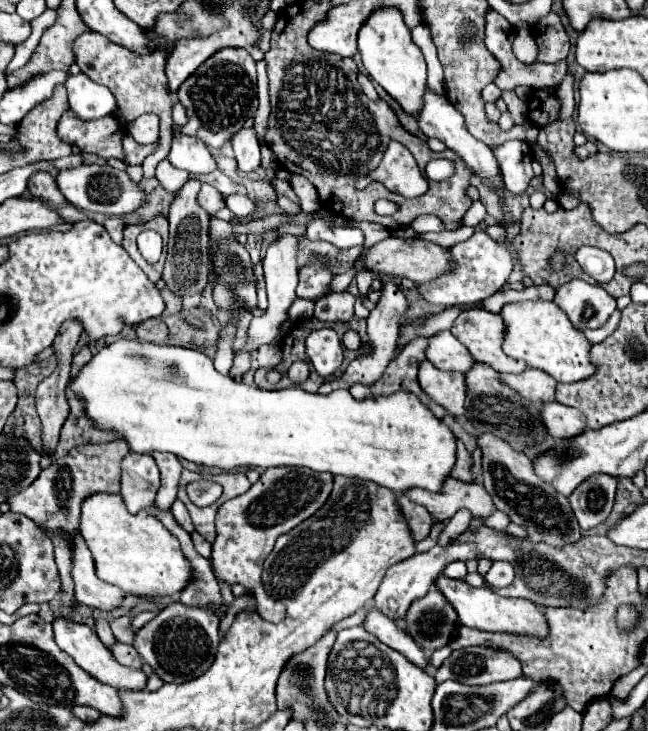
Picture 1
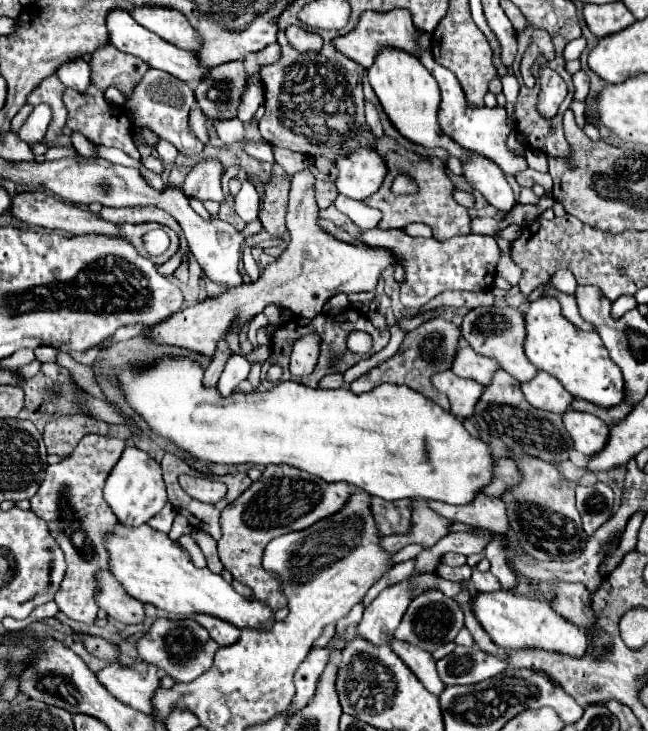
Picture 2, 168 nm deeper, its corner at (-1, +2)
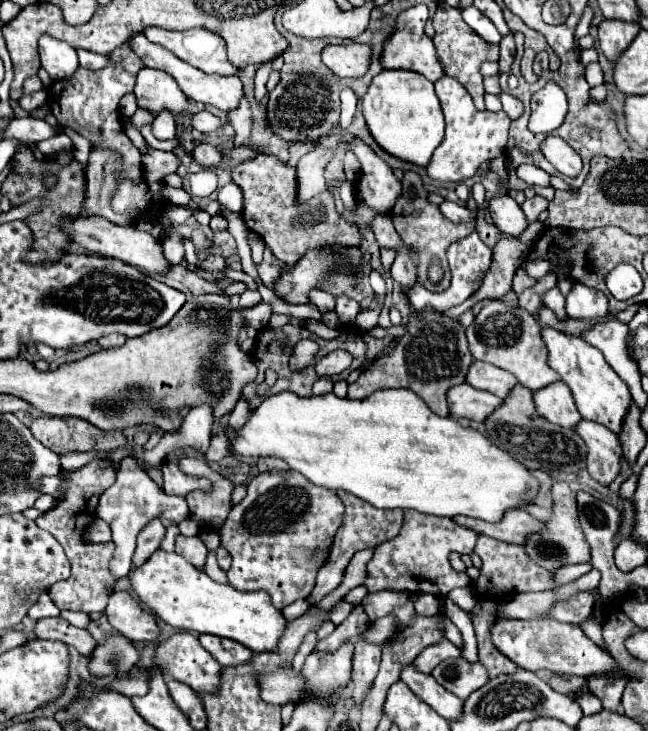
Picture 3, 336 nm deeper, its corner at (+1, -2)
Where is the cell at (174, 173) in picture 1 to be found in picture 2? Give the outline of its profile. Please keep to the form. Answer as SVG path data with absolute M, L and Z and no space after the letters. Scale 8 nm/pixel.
M157 140L157 144L155 144L155 150L157 150L157 154L159 154L159 158L163 160L163 164L167 164L167 166L173 166L175 164L175 158L177 158L177 148L171 144L171 142L167 142L167 140Z

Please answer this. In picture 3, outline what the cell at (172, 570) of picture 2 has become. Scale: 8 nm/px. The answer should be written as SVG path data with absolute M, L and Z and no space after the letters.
M161 548L155 550L145 564L133 566L127 578L131 580L139 602L143 602L169 626L187 632L231 638L253 652L275 652L277 640L281 638L287 624L281 610L275 610L265 590L239 592L233 586L217 584L205 572L195 570L177 552L165 552Z

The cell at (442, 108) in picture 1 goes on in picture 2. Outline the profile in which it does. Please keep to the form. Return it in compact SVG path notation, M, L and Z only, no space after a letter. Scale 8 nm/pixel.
M473 152L473 158L463 162L463 170L465 180L475 190L479 190L499 212L509 212L517 204L511 186L507 184L501 168L495 162Z

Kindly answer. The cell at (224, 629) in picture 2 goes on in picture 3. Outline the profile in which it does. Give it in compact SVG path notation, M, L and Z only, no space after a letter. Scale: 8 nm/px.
M199 634L199 642L221 666L237 666L251 660L251 650L245 650L239 642L229 642L229 638L213 638L211 634Z

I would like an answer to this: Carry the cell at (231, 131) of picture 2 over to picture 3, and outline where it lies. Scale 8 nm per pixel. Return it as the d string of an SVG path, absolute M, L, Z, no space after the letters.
M201 110L191 116L191 126L201 134L209 134L221 126L221 118L217 118L215 114L211 114L207 110Z

